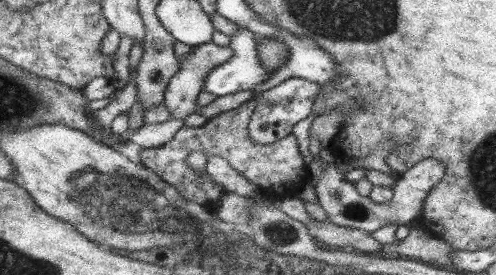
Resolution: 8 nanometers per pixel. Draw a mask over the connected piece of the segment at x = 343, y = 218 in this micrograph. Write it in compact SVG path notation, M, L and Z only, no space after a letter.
M309 139L309 154L313 161L323 166L319 177L310 178L317 203L324 209L329 222L343 228L359 229L365 233L377 231L383 225L390 223L406 225L411 220L415 220L420 215L423 200L444 174L443 165L436 159L422 159L407 171L396 175L389 203L375 203L368 196L359 195L354 184L345 180L345 175L337 169L335 162L327 163L319 157L319 150L320 142L317 139Z

